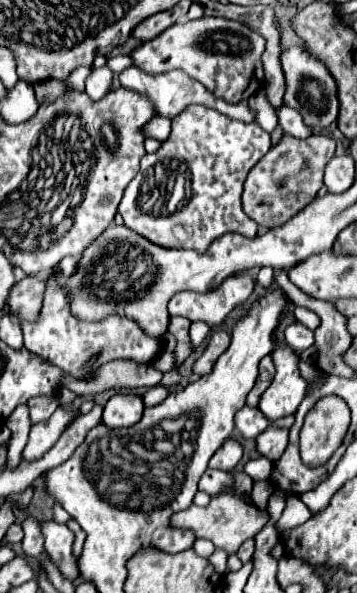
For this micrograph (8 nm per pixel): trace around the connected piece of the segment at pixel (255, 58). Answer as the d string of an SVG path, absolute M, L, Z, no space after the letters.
M202 17L196 21L176 23L168 27L154 41L142 43L130 53L134 65L148 73L166 73L172 69L182 69L192 79L208 87L218 99L226 103L238 103L244 97L258 93L262 87L250 87L256 69L262 65L264 37L248 29L238 21L228 21L222 17Z

